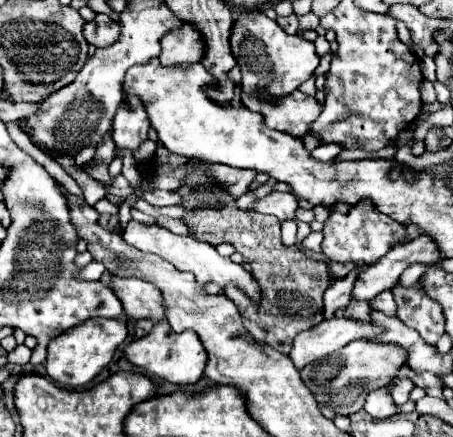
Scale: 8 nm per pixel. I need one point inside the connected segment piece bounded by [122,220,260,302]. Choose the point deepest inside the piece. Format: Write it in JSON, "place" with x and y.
{"place":[200,258]}

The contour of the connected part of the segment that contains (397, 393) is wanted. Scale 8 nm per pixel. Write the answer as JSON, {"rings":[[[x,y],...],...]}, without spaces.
{"rings":[[[400,378],[392,391],[392,398],[396,405],[402,405],[409,400],[410,392],[415,384],[409,378]]]}

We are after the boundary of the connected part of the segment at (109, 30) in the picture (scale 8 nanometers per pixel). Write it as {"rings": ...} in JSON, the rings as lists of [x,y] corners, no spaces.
{"rings":[[[96,14],[92,22],[84,24],[84,38],[96,48],[106,48],[120,36],[120,26],[112,22],[106,14]]]}

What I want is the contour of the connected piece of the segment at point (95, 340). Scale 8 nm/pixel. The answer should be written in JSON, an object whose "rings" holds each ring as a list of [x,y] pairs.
{"rings":[[[92,318],[88,322],[82,322],[76,326],[76,330],[66,330],[64,334],[58,334],[48,344],[46,354],[46,372],[48,376],[64,386],[84,386],[88,384],[100,370],[112,360],[116,348],[124,342],[128,336],[128,328],[120,320],[104,320],[104,318]]]}

